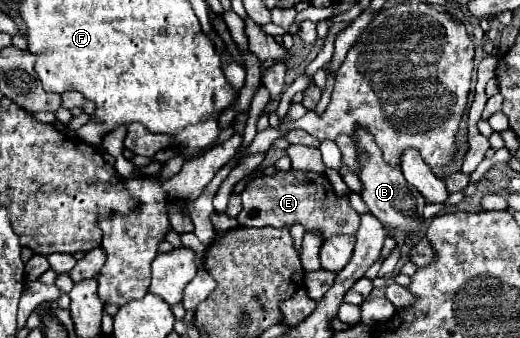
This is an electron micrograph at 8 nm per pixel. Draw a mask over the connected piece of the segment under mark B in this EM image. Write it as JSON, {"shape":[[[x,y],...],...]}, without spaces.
{"shape":[[[358,128],[354,132],[354,144],[356,144],[356,160],[360,164],[360,172],[358,178],[362,182],[362,200],[368,206],[368,210],[386,226],[386,228],[398,228],[408,232],[408,236],[412,236],[414,232],[418,232],[424,226],[422,220],[422,210],[424,210],[424,198],[418,198],[418,190],[414,190],[414,186],[410,186],[406,182],[406,178],[402,178],[402,170],[396,166],[390,166],[388,162],[384,162],[382,150],[376,146],[374,136],[368,130]]]}

